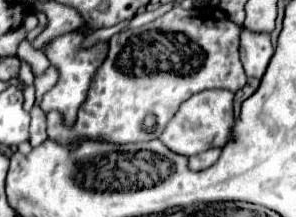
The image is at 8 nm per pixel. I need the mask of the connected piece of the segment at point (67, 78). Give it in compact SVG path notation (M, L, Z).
M72 31L72 33L64 33L64 35L54 37L44 47L44 55L52 63L52 67L58 69L60 79L58 79L56 87L46 93L46 99L42 101L42 109L62 113L62 123L66 127L74 125L74 119L78 115L78 107L82 107L82 103L86 101L86 91L90 89L90 79L94 77L94 71L102 65L102 61L106 59L106 53L108 53L106 41L96 41L92 47L84 47L84 37L86 37L84 31Z

